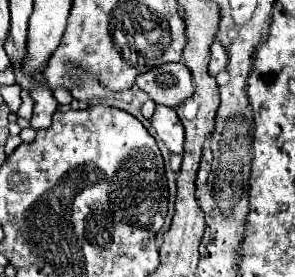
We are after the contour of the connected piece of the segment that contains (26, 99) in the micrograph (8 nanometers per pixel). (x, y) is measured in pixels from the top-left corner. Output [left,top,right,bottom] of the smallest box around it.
[17,90,34,120]

